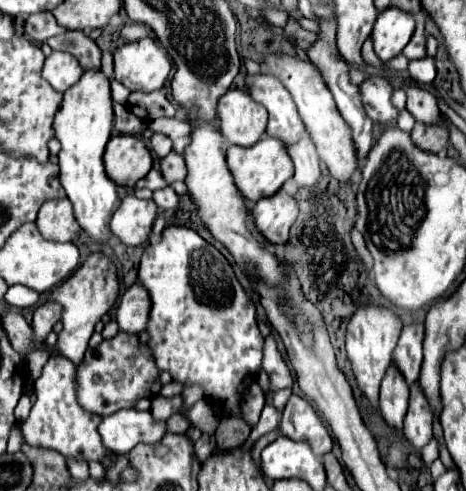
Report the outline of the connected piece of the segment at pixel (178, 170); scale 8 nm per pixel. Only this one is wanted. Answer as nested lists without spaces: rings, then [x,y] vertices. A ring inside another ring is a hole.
[[[175,150],[161,160],[161,174],[165,178],[167,184],[173,184],[177,180],[185,180],[187,168],[185,168],[185,160],[183,156],[179,156]]]

